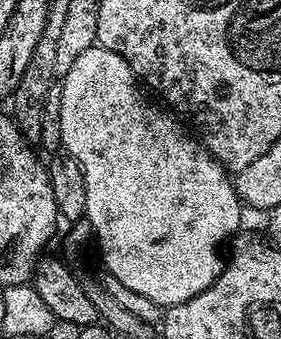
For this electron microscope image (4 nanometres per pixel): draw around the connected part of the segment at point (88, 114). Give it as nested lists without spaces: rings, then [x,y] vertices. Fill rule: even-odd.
[[[93,45],[73,61],[73,69],[65,72],[61,79],[63,92],[61,93],[61,141],[62,150],[71,155],[81,165],[85,173],[85,197],[87,198],[87,218],[92,222],[94,238],[99,239],[99,251],[103,254],[103,263],[106,273],[117,277],[121,284],[133,292],[147,297],[162,309],[176,307],[209,289],[217,281],[217,277],[223,272],[225,266],[224,256],[219,256],[219,246],[230,240],[239,231],[239,208],[241,200],[232,176],[225,170],[223,164],[218,163],[211,152],[203,146],[202,142],[194,134],[186,135],[179,128],[180,120],[174,114],[166,110],[158,111],[155,107],[150,107],[143,100],[143,95],[139,92],[140,84],[137,82],[131,67],[117,53],[113,53],[104,47]]]

